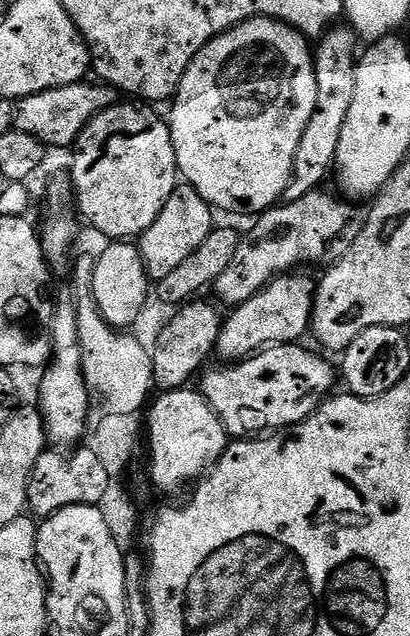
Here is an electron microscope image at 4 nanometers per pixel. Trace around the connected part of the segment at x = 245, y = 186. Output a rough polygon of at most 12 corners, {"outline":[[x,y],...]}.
{"outline":[[250,17],[189,63],[182,180],[212,210],[284,200],[317,107],[312,42]]}

